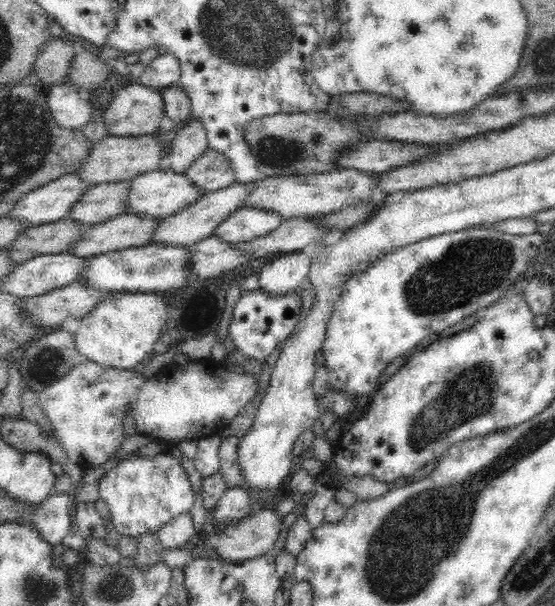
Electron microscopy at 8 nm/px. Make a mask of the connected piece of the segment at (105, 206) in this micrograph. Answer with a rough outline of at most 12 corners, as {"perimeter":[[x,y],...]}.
{"perimeter":[[130,181],[94,185],[70,219],[89,227],[129,210]]}

